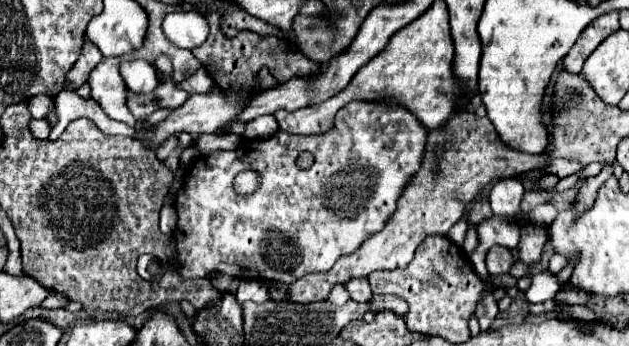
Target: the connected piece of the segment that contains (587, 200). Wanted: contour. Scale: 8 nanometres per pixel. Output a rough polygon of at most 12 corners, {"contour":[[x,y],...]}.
{"contour":[[605,165],[597,177],[585,179],[577,191],[577,215],[583,215],[595,201],[597,189],[613,173]]}

